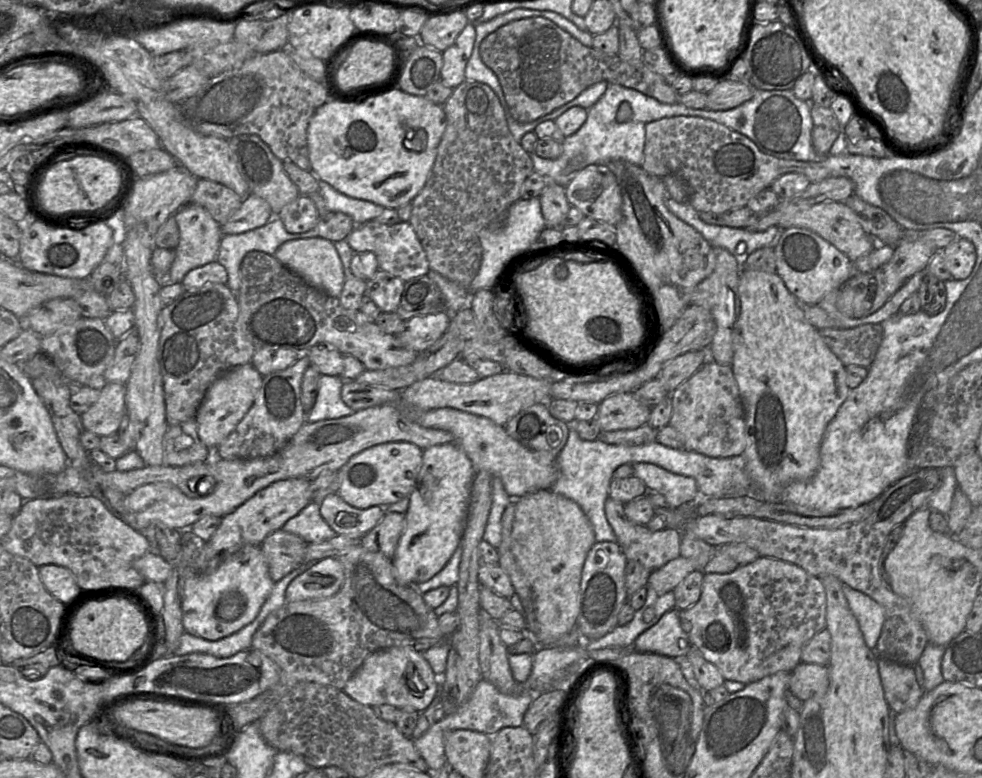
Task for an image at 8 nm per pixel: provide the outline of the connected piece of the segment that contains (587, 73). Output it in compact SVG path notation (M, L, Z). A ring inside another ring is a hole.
M528 17L509 22L486 36L479 48L483 63L498 77L512 117L519 123L532 122L575 99L589 86L606 81L637 90L666 104L678 101L678 94L663 76L650 70L642 61L624 61L593 47L586 47L554 22L544 17Z

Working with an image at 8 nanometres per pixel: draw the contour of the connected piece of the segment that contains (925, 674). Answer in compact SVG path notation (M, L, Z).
M928 643L924 648L918 662L913 665L916 680L925 692L933 690L944 682L941 671L941 661L945 646Z

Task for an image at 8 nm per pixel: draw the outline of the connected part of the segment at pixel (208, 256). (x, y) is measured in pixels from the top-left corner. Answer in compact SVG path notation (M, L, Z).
M187 204L174 215L179 228L180 239L175 249L175 260L170 271L164 275L163 285L181 283L185 275L192 269L210 262L217 262L219 246L223 237L221 225L213 219L206 209L199 205Z

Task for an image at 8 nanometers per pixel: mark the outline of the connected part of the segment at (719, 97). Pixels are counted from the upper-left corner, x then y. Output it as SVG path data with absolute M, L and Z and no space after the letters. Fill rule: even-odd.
M725 79L718 81L717 85L707 94L707 105L709 110L728 110L735 108L750 100L755 89L750 84Z

